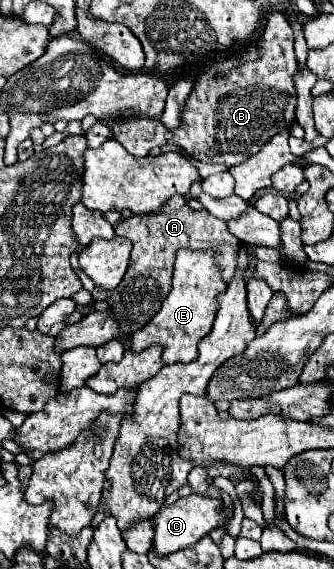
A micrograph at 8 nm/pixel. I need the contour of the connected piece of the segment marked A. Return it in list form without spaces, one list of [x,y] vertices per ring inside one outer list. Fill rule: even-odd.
[[[173,196],[157,214],[133,214],[121,220],[115,226],[115,234],[129,238],[133,242],[133,252],[129,260],[127,274],[121,284],[113,290],[95,288],[91,294],[95,300],[107,300],[115,312],[115,318],[125,336],[141,330],[151,316],[155,316],[171,290],[171,272],[175,264],[177,250],[195,248],[195,250],[215,250],[213,260],[223,276],[223,282],[231,282],[235,276],[235,264],[239,260],[241,244],[231,236],[227,222],[211,216],[207,210],[195,212],[189,208],[183,196]]]

